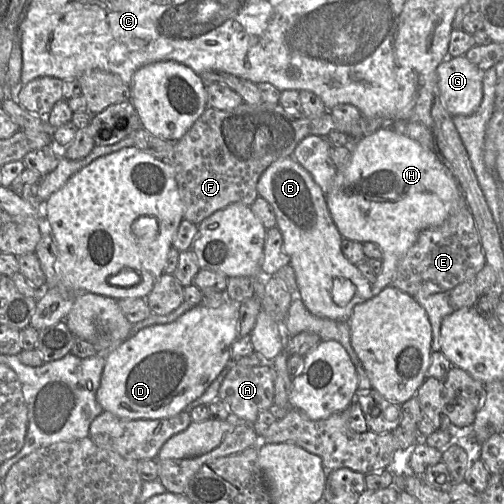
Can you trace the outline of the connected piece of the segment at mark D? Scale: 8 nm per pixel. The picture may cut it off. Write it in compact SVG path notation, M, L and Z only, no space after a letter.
M225 301L218 307L194 306L171 323L153 324L134 331L105 356L96 400L103 411L123 419L172 417L199 398L231 361L231 347L237 337L238 305Z

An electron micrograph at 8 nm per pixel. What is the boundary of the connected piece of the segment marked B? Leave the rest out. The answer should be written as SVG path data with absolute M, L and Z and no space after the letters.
M293 157L272 163L260 176L257 192L273 208L284 251L290 257L297 283L293 299L300 298L317 317L348 322L354 307L373 294L371 284L341 251L343 237L329 212L326 194Z

